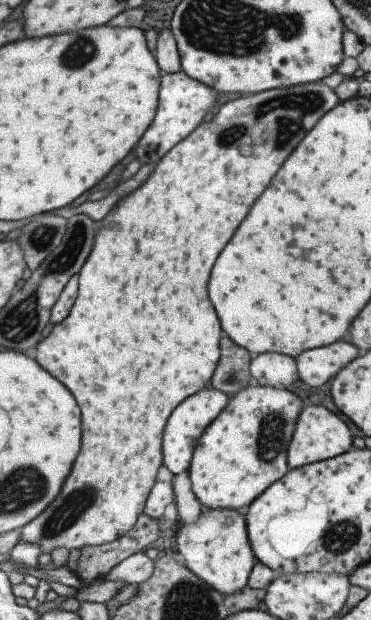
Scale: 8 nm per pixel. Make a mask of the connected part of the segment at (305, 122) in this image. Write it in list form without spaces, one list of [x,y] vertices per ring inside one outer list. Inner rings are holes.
[[[322,80],[312,83],[290,86],[287,88],[272,88],[260,93],[240,96],[230,99],[218,107],[210,121],[201,121],[184,139],[173,145],[156,163],[153,171],[146,180],[136,189],[126,194],[116,207],[111,209],[99,222],[91,245],[90,253],[84,260],[82,267],[77,273],[77,293],[74,305],[68,315],[52,327],[52,331],[42,339],[35,348],[34,360],[46,373],[52,375],[67,391],[72,393],[80,407],[82,415],[82,451],[76,457],[66,481],[62,483],[58,495],[46,505],[29,523],[26,523],[20,531],[20,542],[38,545],[40,553],[52,553],[52,549],[81,550],[88,546],[99,546],[114,541],[132,529],[138,516],[143,513],[143,507],[152,487],[156,470],[162,460],[161,433],[170,412],[189,395],[200,391],[204,383],[211,379],[212,372],[219,358],[219,341],[222,336],[218,319],[214,315],[212,303],[206,297],[206,281],[210,267],[214,259],[218,257],[220,249],[226,245],[238,223],[248,213],[252,202],[264,191],[272,176],[280,169],[288,154],[299,144],[299,141],[308,133],[314,124],[332,109],[339,99]]]

